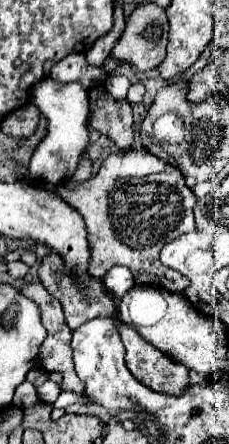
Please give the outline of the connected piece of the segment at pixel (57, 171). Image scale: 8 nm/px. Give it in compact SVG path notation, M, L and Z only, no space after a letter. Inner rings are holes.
M43 78L43 82L39 82L39 86L35 86L35 90L31 90L31 102L49 120L49 134L37 146L37 150L29 162L31 178L41 180L41 182L63 184L75 174L79 158L89 144L89 126L87 126L89 124L89 98L87 98L87 90L79 82L69 82L69 84L61 82L59 84L51 78Z

